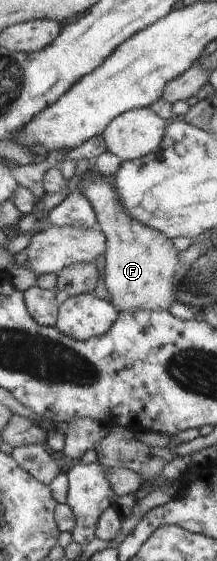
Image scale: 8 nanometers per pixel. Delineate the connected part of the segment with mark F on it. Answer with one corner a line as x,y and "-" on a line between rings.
92,164
83,181
83,194
95,209
100,229
107,236
105,273
101,283
106,287
110,301
119,312
140,309
169,312
177,302
174,277
180,264
174,243
163,232
132,219
119,203
113,179
98,174

